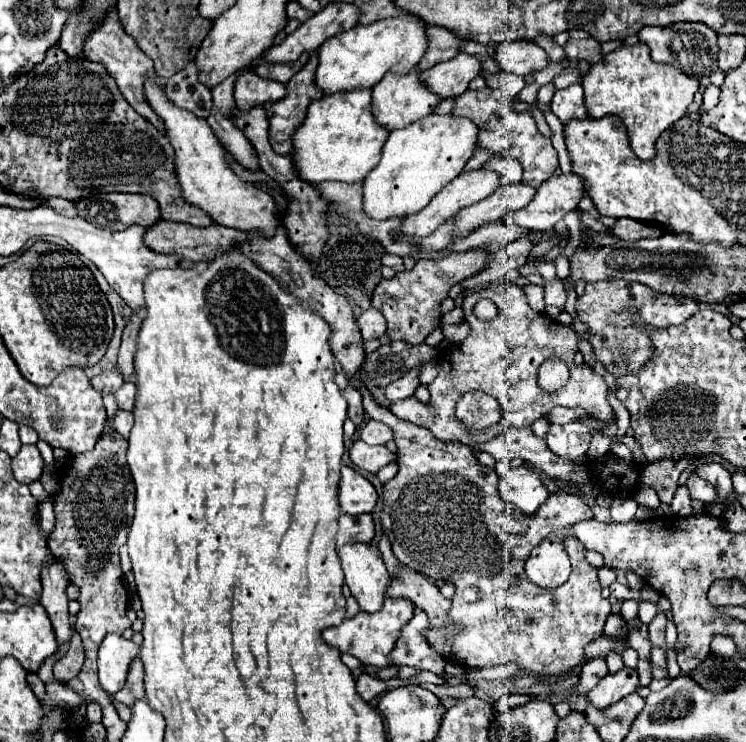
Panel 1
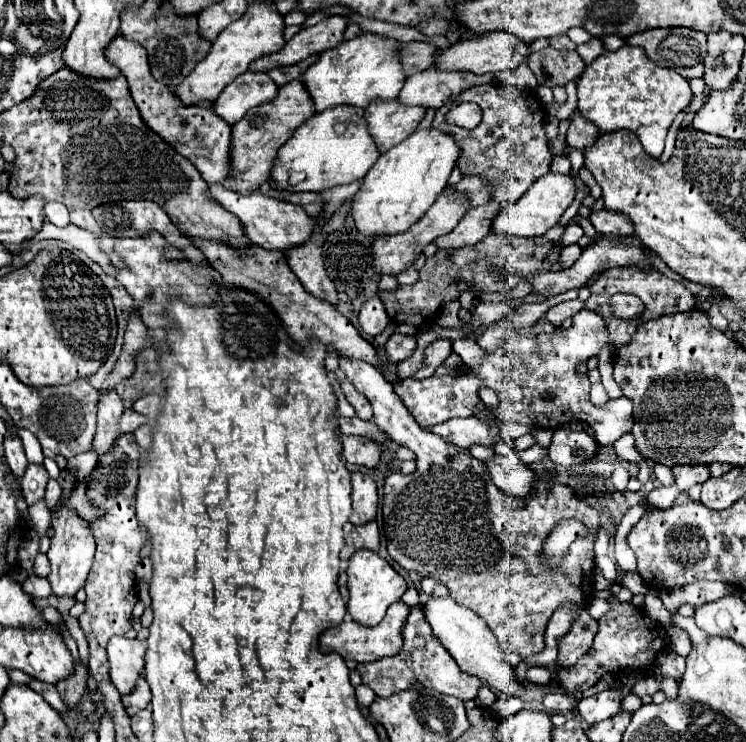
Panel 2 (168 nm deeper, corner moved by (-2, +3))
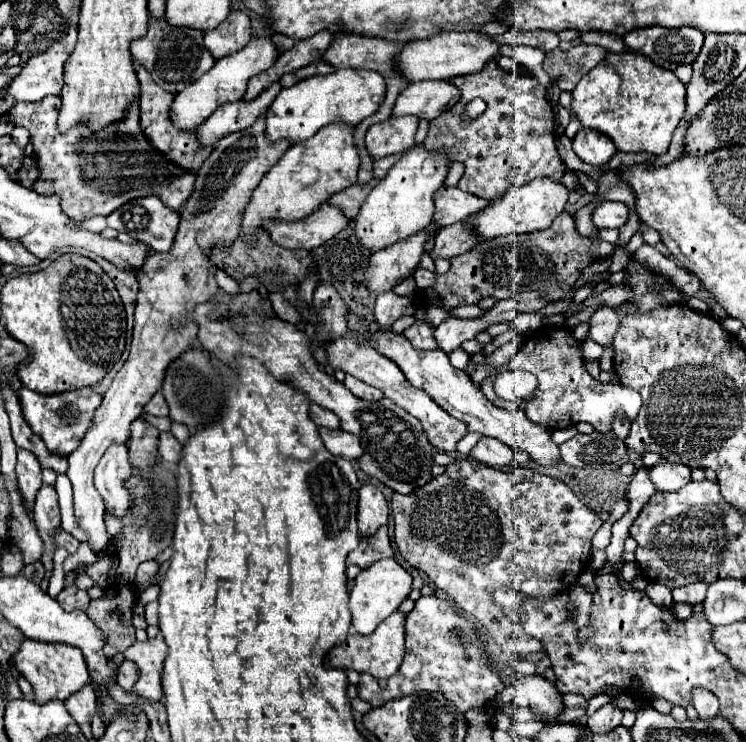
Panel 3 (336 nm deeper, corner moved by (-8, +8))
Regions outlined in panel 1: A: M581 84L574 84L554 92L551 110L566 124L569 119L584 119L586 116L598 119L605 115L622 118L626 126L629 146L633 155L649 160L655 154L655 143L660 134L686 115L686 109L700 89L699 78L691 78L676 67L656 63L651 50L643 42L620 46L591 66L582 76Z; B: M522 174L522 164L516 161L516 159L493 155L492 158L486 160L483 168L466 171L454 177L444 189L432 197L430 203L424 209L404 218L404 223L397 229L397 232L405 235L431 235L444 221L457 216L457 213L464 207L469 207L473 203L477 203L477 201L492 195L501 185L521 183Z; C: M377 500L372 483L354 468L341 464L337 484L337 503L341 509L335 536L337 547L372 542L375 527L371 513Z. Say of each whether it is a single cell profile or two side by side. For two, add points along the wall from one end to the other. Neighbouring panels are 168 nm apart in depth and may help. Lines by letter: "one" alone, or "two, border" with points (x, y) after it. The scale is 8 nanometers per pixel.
A: two, border (581, 84), (584, 97), (583, 104), (587, 115)
B: two, border (483, 168), (486, 167), (494, 170), (499, 175), (501, 184)
C: two, border (341, 512), (343, 511), (348, 514), (368, 512), (370, 514)

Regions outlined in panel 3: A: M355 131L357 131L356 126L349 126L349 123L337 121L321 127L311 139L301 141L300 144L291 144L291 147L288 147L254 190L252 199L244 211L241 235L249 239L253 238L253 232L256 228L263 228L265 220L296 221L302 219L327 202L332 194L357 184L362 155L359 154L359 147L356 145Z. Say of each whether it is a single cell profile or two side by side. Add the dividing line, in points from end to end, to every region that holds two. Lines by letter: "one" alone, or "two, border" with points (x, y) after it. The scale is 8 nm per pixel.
A: one

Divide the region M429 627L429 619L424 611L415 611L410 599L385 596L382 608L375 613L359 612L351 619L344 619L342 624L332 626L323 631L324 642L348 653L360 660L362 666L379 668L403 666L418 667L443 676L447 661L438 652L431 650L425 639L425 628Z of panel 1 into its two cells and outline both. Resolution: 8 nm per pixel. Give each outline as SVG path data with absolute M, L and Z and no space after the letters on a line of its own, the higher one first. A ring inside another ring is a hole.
M385 596L382 608L375 613L359 612L351 619L344 619L342 624L332 626L323 631L324 642L339 649L341 653L348 653L360 660L362 666L379 668L392 667L389 657L396 646L396 640L401 630L412 619L415 606L410 599Z
M415 611L412 619L403 627L391 651L389 661L396 667L418 667L443 676L447 661L438 652L431 650L425 639L425 628L429 627L429 619L424 611Z

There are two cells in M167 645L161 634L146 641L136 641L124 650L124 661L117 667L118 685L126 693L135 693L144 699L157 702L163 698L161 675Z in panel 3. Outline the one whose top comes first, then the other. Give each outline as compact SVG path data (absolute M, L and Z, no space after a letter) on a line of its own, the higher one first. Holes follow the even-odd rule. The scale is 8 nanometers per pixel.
M159 634L153 639L132 643L123 652L124 660L134 663L139 671L133 690L152 702L163 698L161 675L167 649L164 638Z
M124 660L122 665L117 667L116 678L114 680L124 689L123 691L130 693L130 691L133 691L138 676L139 671L136 668L136 665L131 661Z

